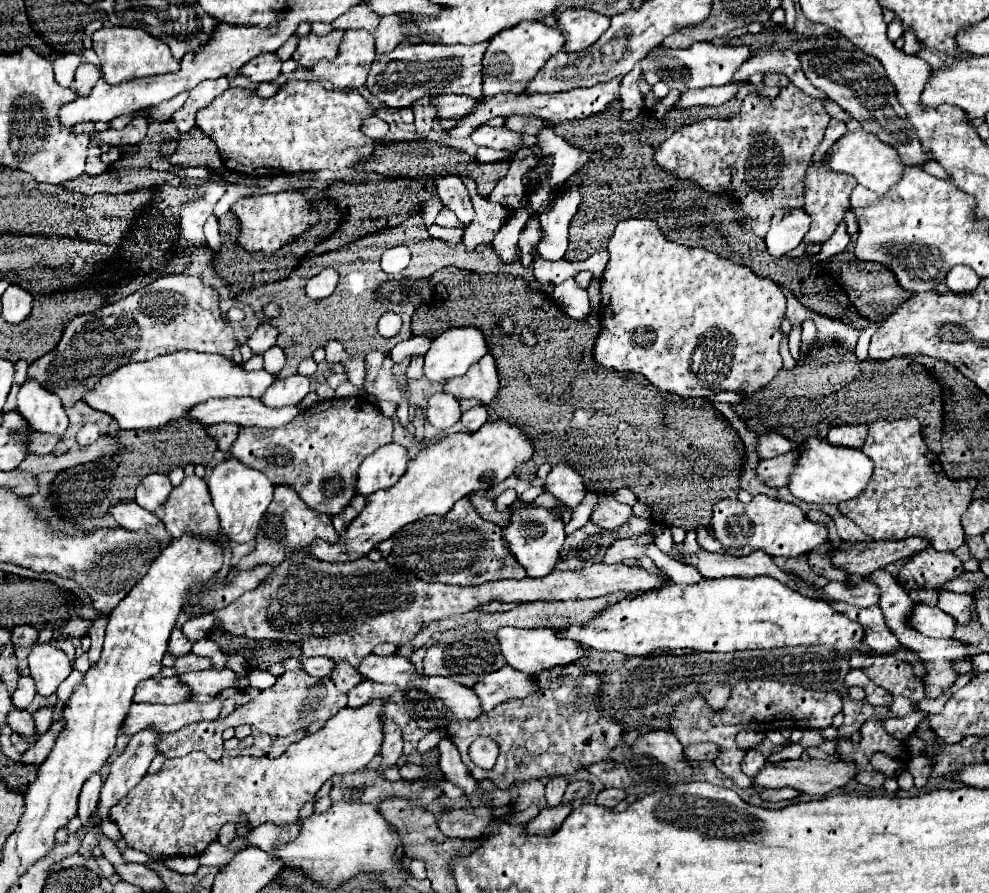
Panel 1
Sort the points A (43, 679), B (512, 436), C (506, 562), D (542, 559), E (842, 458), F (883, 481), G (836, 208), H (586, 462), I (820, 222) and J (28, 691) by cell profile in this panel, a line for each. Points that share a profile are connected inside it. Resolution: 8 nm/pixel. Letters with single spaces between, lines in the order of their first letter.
A
B
C
D
E
F
G I
H
J

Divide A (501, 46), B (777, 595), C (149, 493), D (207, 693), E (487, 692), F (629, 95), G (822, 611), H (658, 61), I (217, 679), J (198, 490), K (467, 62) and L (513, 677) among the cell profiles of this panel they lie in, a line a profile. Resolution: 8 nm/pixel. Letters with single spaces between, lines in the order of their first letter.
A
B G
C
D I
E L
F
H
J
K

